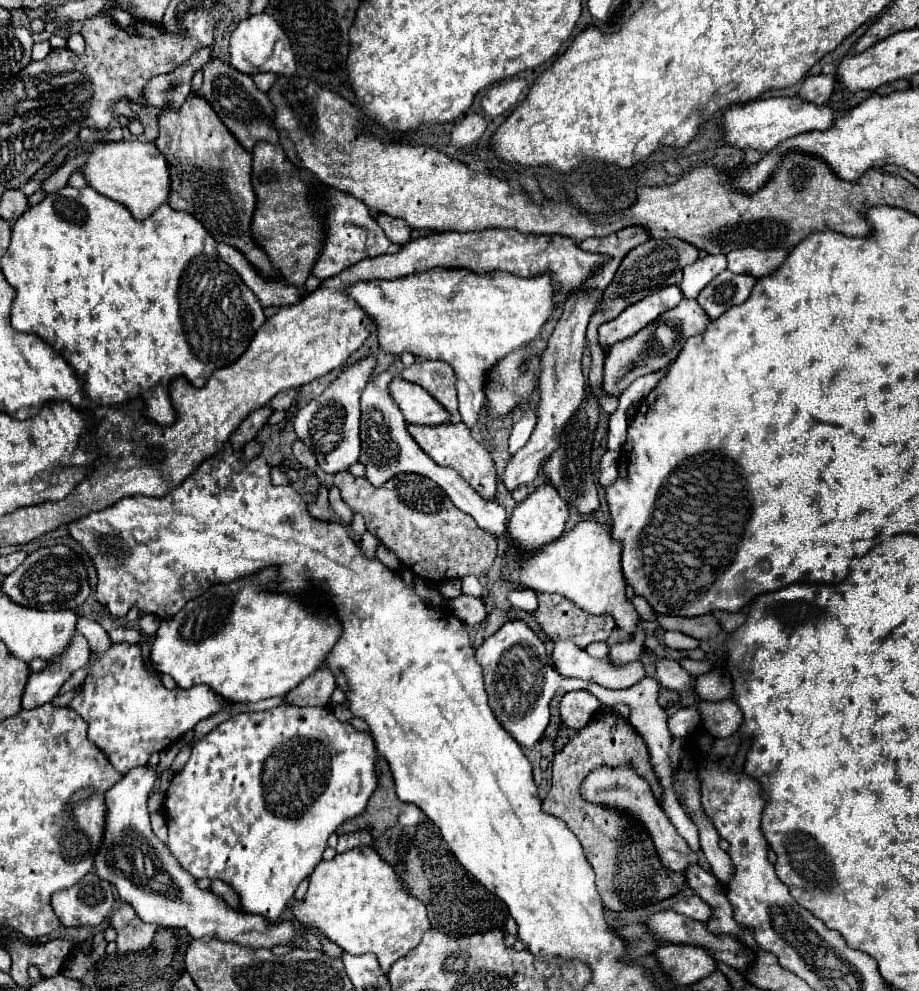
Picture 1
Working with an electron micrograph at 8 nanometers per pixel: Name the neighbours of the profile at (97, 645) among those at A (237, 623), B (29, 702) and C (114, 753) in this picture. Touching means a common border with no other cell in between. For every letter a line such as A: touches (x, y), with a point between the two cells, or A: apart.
A: apart
B: touches (86, 640)
C: touches (101, 652)

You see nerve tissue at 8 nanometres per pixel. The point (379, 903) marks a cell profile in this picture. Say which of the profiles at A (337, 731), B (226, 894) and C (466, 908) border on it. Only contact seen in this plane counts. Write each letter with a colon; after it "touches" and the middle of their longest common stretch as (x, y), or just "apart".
A: touches (314, 867)
B: apart
C: touches (403, 886)

